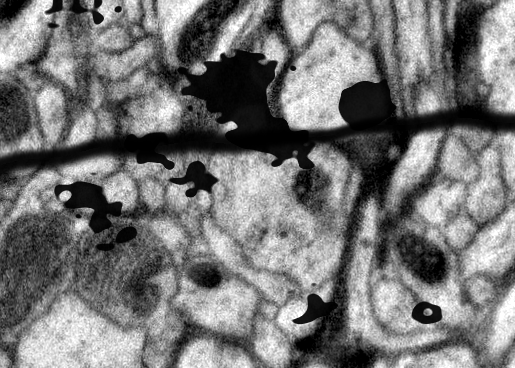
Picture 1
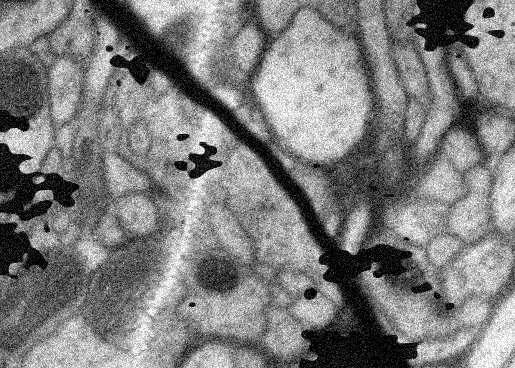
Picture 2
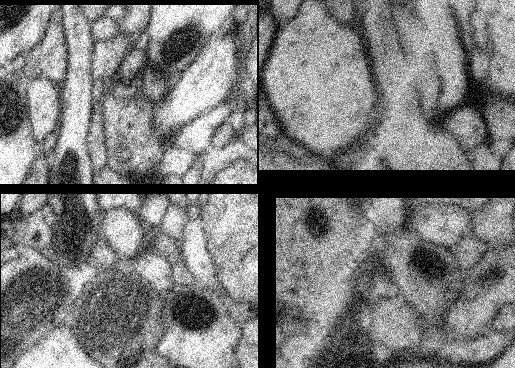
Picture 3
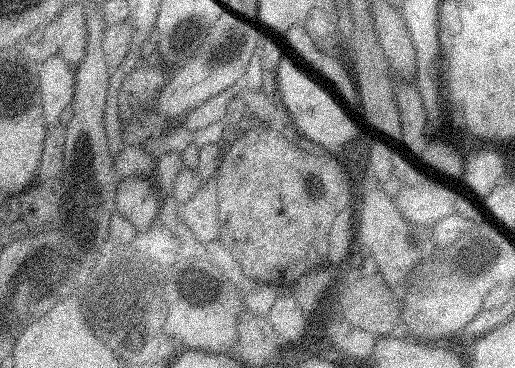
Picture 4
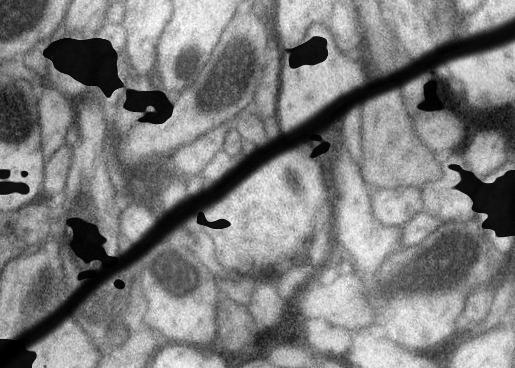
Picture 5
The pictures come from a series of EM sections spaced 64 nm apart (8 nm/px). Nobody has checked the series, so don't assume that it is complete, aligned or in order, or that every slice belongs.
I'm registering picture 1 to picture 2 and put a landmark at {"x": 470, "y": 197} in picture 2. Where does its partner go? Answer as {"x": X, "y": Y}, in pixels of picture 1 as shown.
{"x": 477, "y": 176}

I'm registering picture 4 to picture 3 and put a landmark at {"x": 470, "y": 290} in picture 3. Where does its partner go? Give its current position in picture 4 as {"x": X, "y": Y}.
{"x": 460, "y": 271}

